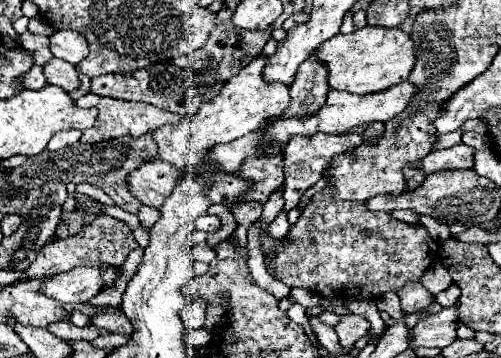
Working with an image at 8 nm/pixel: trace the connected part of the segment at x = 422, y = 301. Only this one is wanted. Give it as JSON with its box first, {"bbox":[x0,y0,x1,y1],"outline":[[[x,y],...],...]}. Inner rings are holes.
{"bbox":[398,281,436,315],"outline":[[[418,281],[404,285],[404,289],[398,291],[398,297],[402,301],[402,311],[406,315],[418,313],[418,311],[426,309],[428,305],[432,305],[436,301],[434,295],[422,283],[418,283]]]}

